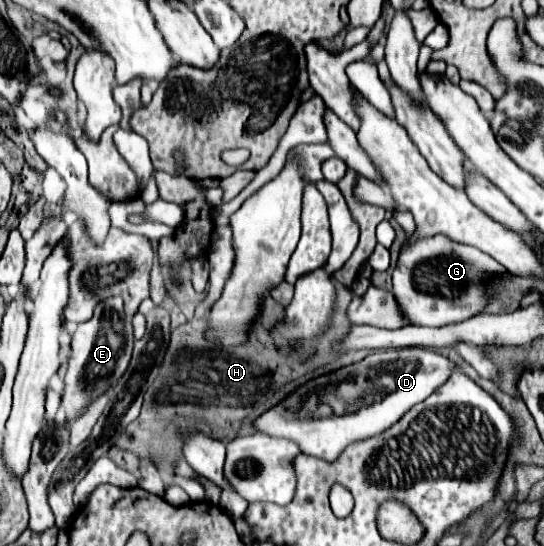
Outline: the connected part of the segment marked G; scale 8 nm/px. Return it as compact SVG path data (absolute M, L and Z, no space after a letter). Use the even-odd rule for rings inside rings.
M407 211L395 213L397 223L405 229L405 243L399 253L397 267L393 271L393 289L403 305L403 315L413 325L443 327L449 323L461 323L465 319L483 313L485 307L495 299L495 291L485 283L499 279L501 283L509 281L511 275L499 263L495 263L487 253L451 241L447 235L429 235L413 239L417 233L415 219Z

